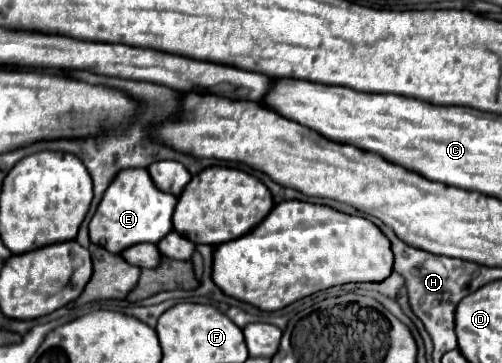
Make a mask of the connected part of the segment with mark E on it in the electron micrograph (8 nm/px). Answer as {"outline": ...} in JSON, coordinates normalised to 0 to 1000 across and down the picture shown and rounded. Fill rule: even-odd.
{"outline":[[[251,463],[231,479],[223,507],[211,518],[207,545],[179,606],[179,661],[223,700],[243,700],[243,689],[283,672],[315,667],[343,634],[343,590],[351,567],[351,540],[315,523],[287,463]]]}

